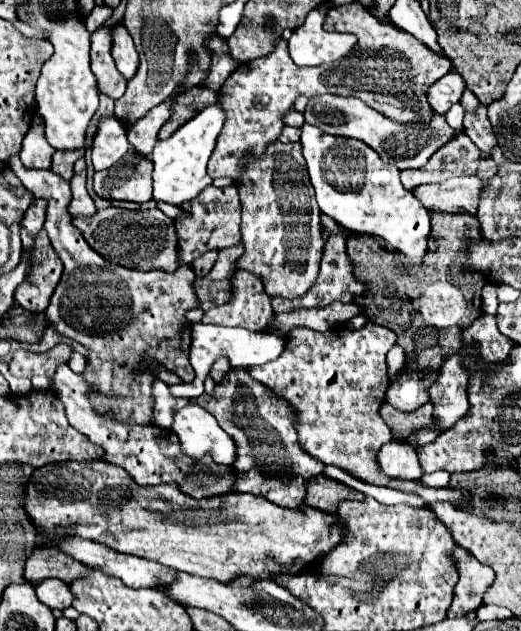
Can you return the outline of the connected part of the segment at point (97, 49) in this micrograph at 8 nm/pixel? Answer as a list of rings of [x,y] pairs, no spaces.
[[[104,23],[100,25],[92,35],[92,51],[90,51],[90,63],[92,71],[98,79],[98,87],[104,95],[118,99],[126,91],[126,79],[118,73],[114,61],[112,61],[112,29],[116,29],[120,23]]]

